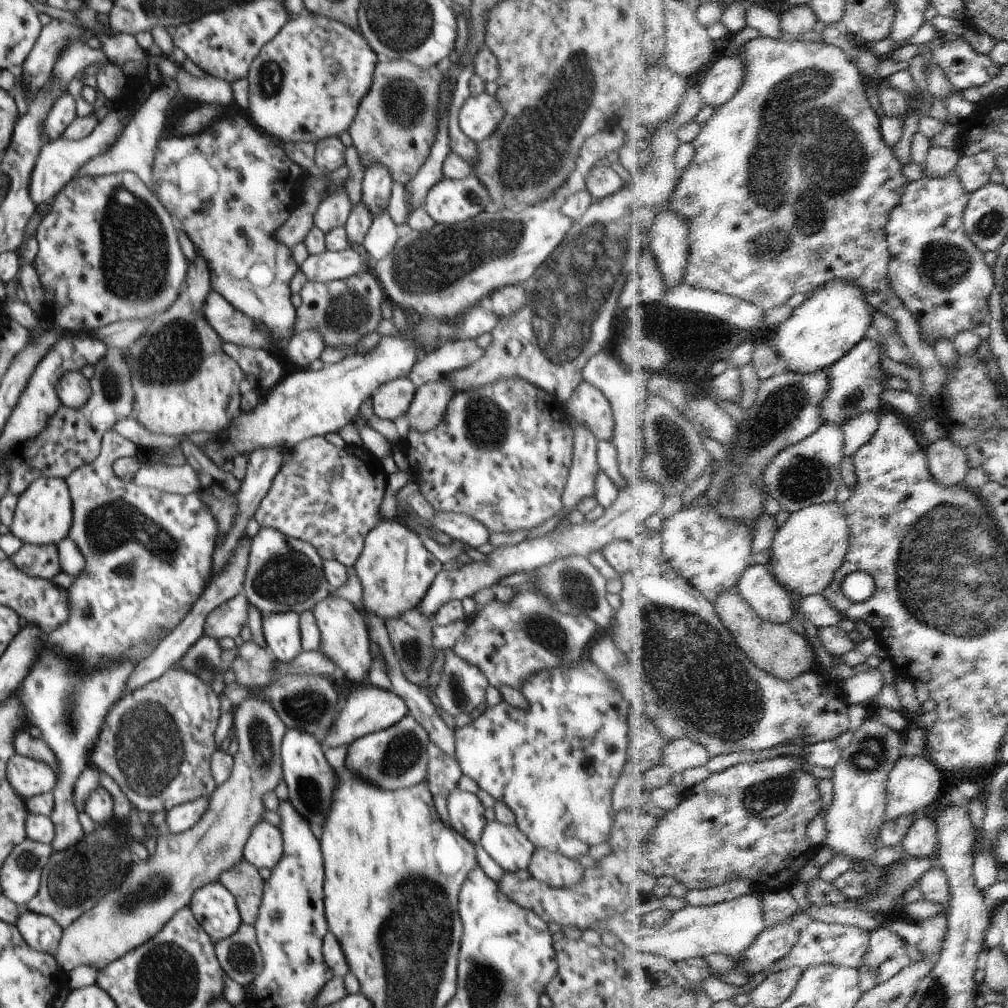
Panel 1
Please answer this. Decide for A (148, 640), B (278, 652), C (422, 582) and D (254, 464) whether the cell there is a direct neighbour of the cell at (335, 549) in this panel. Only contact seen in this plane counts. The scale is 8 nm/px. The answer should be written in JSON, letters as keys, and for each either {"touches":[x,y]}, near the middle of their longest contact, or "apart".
{"A":"apart","B":"apart","C":{"touches":[364,541]},"D":{"touches":[268,490]}}

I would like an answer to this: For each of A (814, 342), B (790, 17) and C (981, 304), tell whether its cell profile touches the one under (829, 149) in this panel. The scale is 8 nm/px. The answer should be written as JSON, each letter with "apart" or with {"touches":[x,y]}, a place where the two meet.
{"A":{"touches":[854,282]},"B":{"touches":[791,39]},"C":{"touches":[890,277]}}

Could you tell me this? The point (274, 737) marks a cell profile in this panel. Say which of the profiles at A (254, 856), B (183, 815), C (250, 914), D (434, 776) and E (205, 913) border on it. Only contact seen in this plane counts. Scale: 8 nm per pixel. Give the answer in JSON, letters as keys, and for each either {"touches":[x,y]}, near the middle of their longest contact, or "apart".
{"A":{"touches":[249,837]},"B":{"touches":[192,825]},"C":{"touches":[230,868]},"D":"apart","E":{"touches":[198,888]}}

